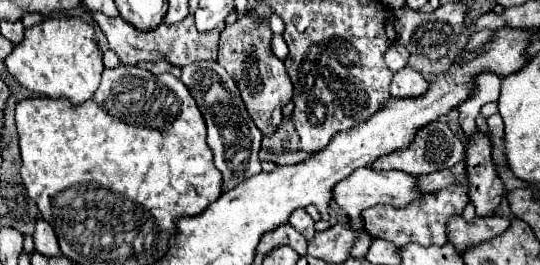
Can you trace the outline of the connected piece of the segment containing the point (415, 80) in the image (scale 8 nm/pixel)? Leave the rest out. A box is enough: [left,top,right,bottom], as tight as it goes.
[391,67,429,99]

